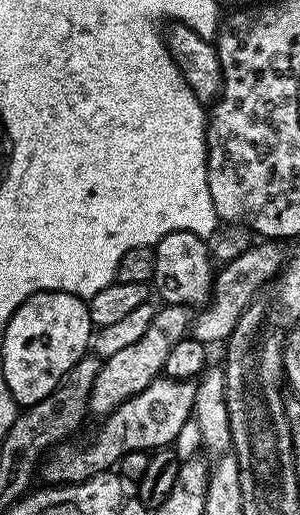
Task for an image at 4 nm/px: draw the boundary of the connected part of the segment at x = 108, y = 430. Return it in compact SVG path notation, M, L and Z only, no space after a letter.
M160 375L137 395L130 397L121 407L117 407L102 418L95 438L88 445L60 443L48 452L41 465L41 477L52 486L74 485L77 481L88 481L94 473L102 473L118 466L125 455L142 449L154 451L170 446L180 434L181 427L193 417L195 407L195 381L174 381Z

